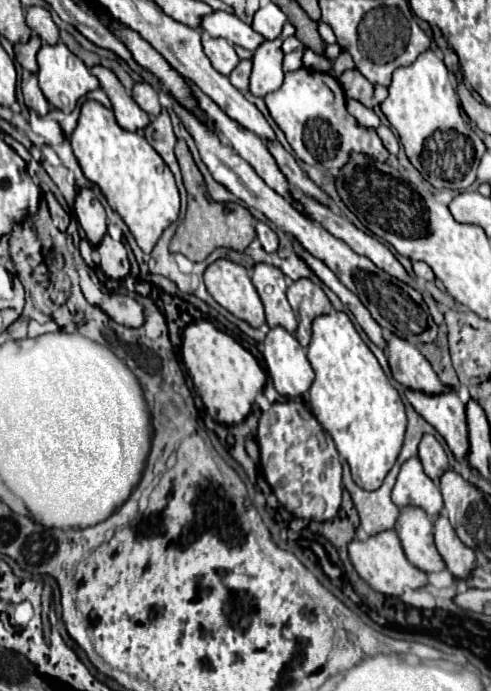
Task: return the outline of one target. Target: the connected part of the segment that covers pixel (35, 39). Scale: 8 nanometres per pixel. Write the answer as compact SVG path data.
M32 33L30 41L14 45L14 55L16 55L16 61L22 65L22 69L26 69L30 73L38 73L36 53L38 53L40 45L42 45L42 41L40 41L40 37L36 33Z

